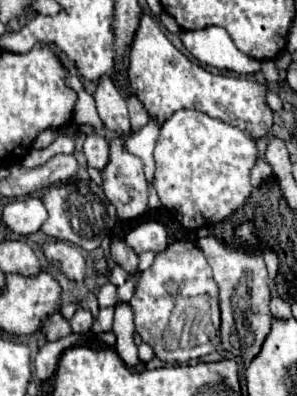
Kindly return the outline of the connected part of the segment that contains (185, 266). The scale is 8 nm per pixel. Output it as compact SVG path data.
M173 242L167 246L165 252L159 252L155 256L155 262L151 264L149 270L145 270L139 278L139 286L135 290L135 296L131 298L131 308L135 312L135 328L139 332L139 336L143 338L143 342L147 342L153 350L155 356L163 362L187 362L191 358L199 358L203 354L213 352L213 342L211 344L203 344L203 346L195 346L191 350L165 350L163 348L163 332L169 324L169 316L173 310L173 290L179 290L181 296L209 296L209 304L211 304L211 320L215 330L219 328L219 304L217 304L217 284L213 280L213 272L203 256L203 252L193 244L193 242Z

